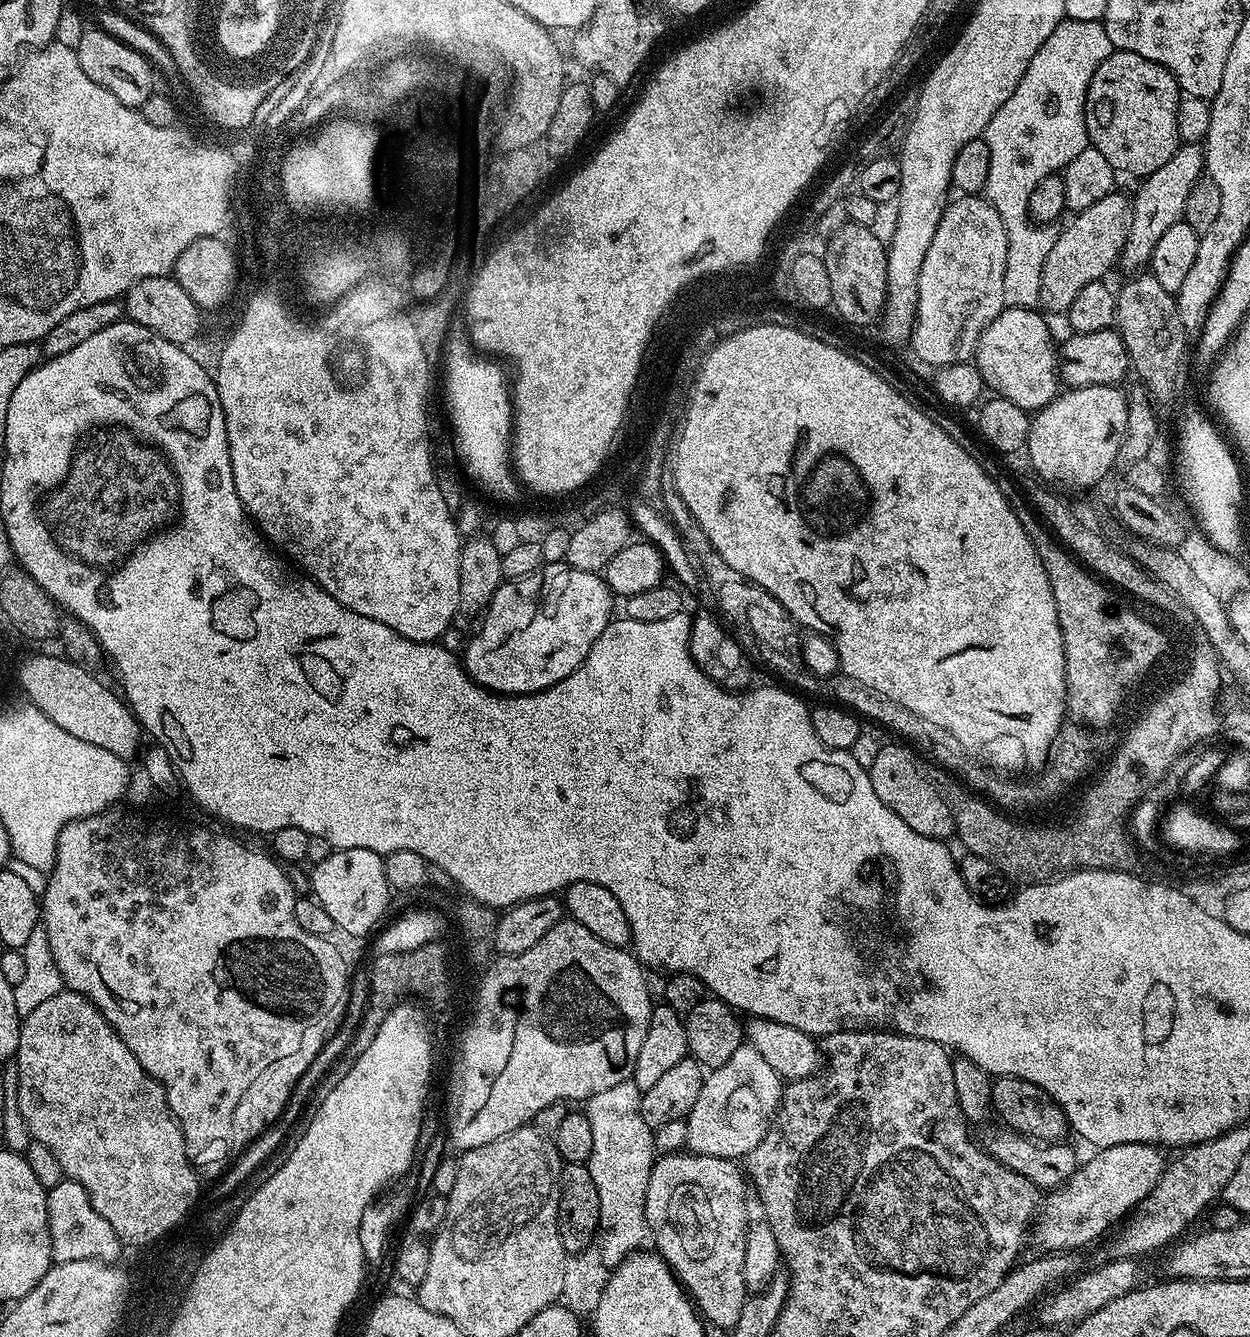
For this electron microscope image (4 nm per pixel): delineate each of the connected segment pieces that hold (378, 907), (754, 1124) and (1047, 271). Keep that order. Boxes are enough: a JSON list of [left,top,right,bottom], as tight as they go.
[[310,848,394,936],[686,1043,783,1162],[1040,190,1132,313]]

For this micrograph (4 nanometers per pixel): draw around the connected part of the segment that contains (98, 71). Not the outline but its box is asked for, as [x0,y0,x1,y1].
[75,26,158,110]

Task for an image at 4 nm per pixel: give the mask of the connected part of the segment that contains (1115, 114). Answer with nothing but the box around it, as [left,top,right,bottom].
[1084,50,1182,178]

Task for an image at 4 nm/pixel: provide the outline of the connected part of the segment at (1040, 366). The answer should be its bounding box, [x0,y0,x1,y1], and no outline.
[974,307,1062,414]

